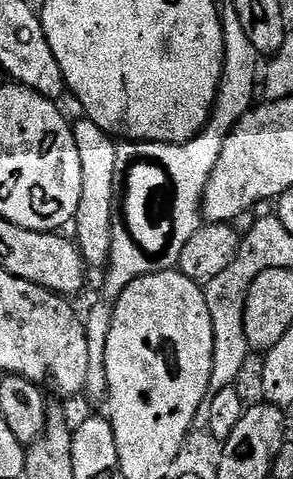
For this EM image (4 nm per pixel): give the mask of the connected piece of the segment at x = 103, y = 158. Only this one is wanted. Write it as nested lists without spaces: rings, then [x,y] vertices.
[[[80,117],[72,128],[82,166],[82,194],[78,203],[78,213],[72,222],[73,228],[76,227],[74,242],[85,264],[91,270],[94,268],[100,271],[107,266],[111,251],[112,210],[116,186],[116,149],[113,145],[115,142],[86,117]]]

